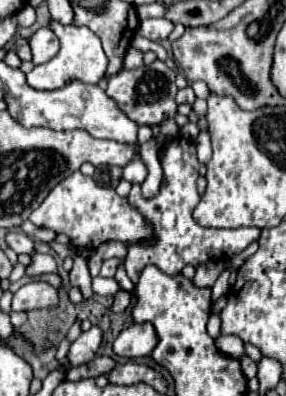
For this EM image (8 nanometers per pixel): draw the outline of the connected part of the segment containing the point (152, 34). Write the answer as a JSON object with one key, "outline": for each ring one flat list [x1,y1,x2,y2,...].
{"outline":[[144,19,138,25,138,35,150,39,150,41,162,41,166,39,174,29,174,23,166,21,166,19]]}

